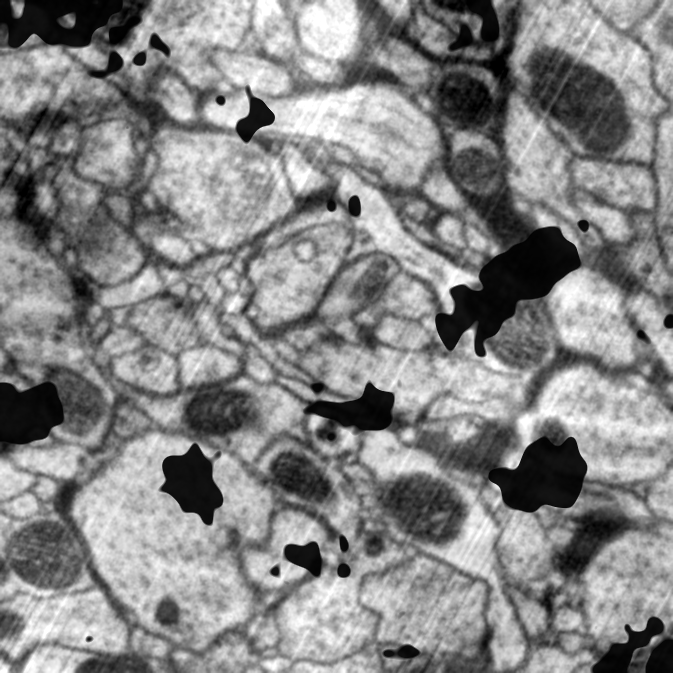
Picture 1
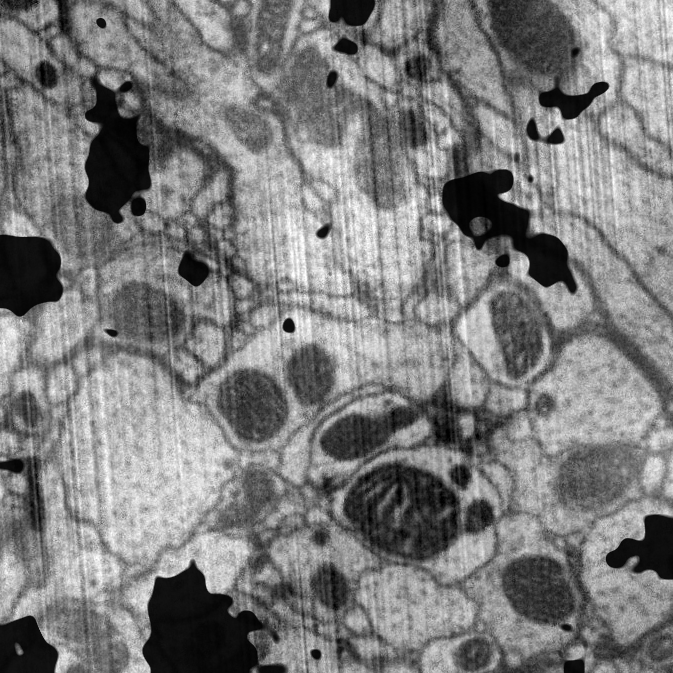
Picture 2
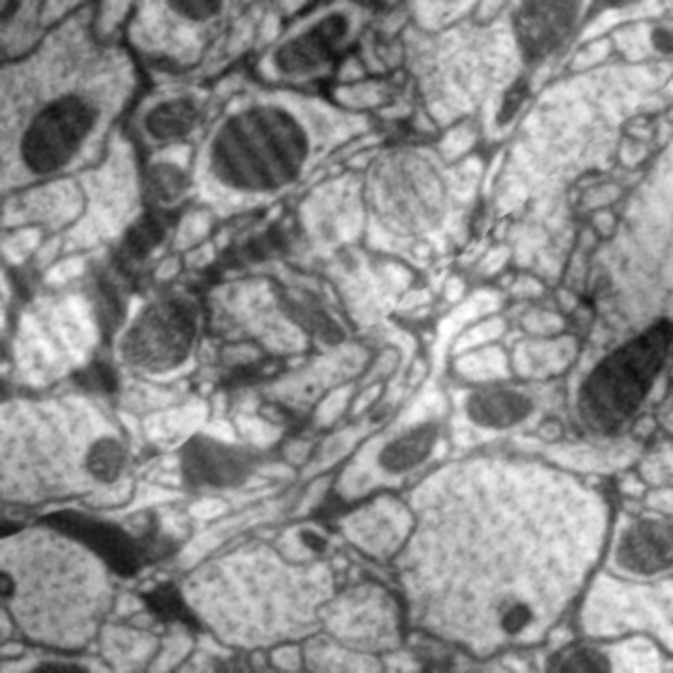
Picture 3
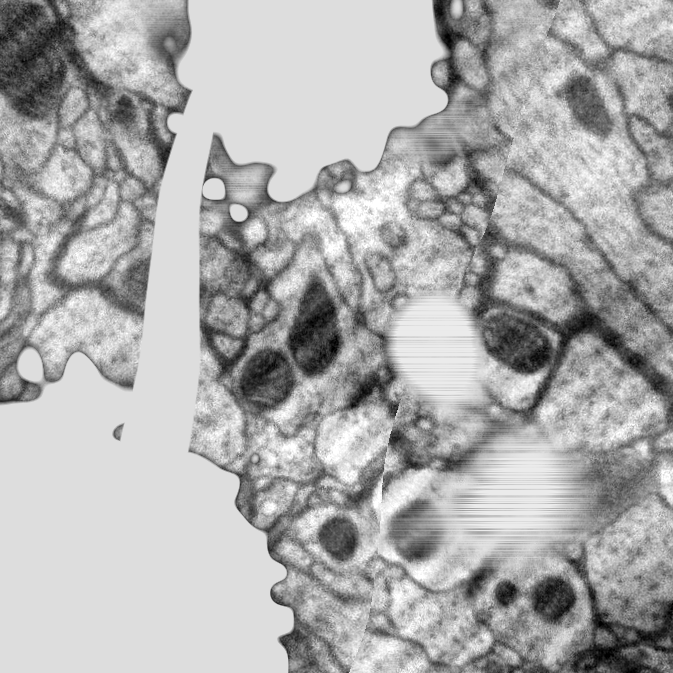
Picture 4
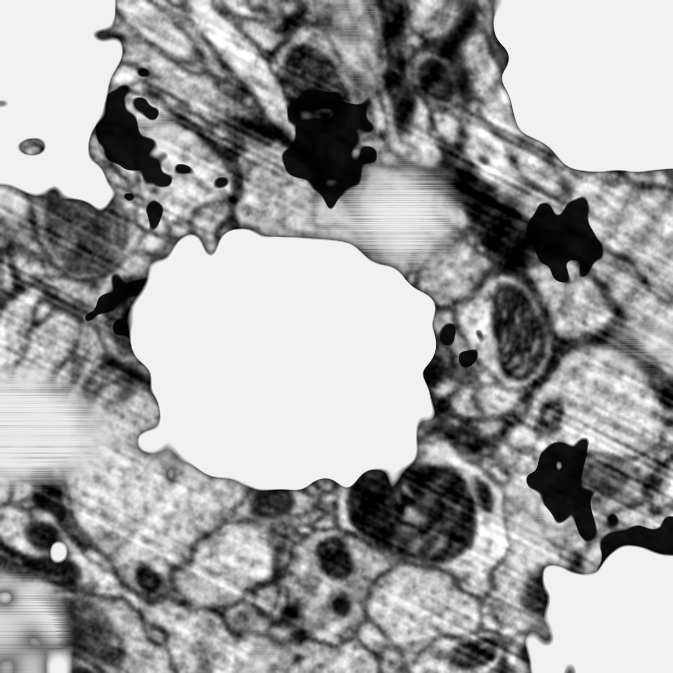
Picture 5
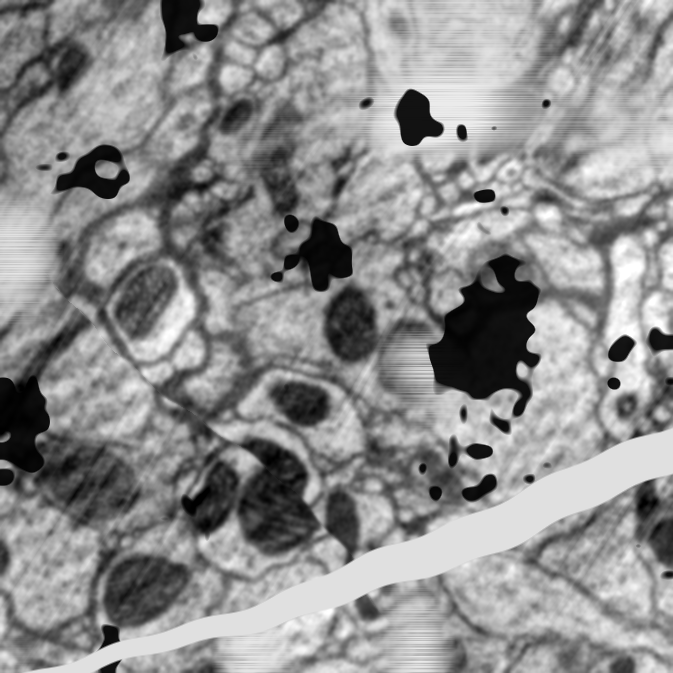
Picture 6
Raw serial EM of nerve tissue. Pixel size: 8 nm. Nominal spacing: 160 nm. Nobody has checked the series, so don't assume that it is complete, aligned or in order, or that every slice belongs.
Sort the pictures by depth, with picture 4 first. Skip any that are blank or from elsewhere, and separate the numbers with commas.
4, 6, 2, 5, 1, 3

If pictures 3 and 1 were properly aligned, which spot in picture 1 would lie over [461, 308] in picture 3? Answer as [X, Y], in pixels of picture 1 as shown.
[226, 319]

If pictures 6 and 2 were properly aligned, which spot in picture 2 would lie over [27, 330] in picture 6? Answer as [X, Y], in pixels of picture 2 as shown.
[651, 333]

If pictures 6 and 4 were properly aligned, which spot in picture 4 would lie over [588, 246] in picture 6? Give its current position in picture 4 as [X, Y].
[58, 255]

